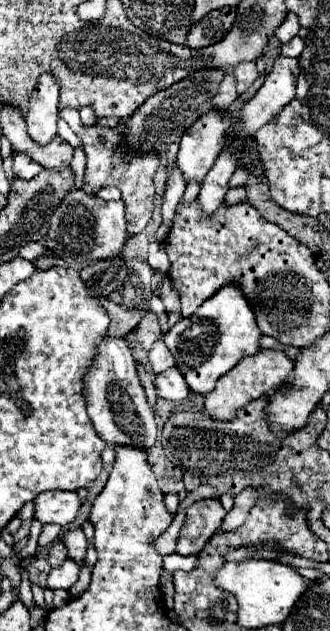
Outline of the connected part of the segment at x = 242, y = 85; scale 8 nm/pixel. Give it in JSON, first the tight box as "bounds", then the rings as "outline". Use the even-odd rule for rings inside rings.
{"bounds":[231,61,259,95],"outline":[[[243,61],[243,63],[239,63],[239,65],[235,65],[235,69],[231,73],[237,79],[237,93],[239,95],[245,93],[251,87],[251,83],[259,77],[259,71],[255,67],[255,61]]]}

